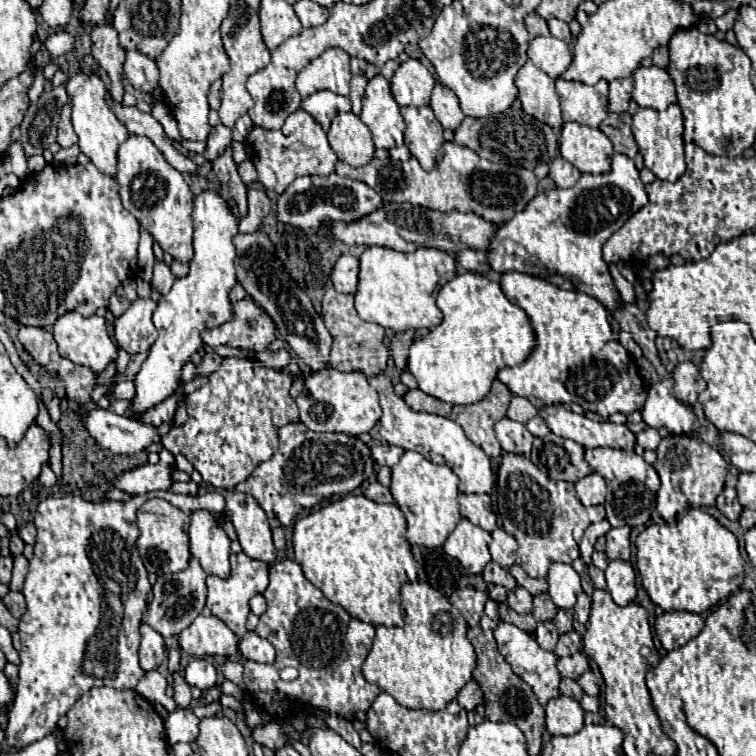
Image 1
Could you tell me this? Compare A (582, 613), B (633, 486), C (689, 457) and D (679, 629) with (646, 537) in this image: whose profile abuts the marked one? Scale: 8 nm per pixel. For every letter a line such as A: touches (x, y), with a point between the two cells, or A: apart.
A: apart
B: touches (649, 516)
C: touches (681, 514)
D: touches (683, 610)

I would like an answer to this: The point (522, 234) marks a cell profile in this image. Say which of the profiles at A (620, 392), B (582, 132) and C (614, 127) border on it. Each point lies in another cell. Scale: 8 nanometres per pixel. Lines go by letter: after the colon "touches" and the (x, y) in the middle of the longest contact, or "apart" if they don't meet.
A: touches (594, 298)
B: touches (603, 172)
C: touches (624, 154)

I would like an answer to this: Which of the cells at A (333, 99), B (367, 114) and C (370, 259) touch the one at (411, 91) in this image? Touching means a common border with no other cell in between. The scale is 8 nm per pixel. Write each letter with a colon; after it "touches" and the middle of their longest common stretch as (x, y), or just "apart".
A: apart
B: touches (392, 94)
C: apart

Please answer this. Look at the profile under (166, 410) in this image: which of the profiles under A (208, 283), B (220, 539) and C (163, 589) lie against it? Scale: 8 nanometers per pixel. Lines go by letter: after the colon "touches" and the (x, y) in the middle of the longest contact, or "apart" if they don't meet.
A: touches (157, 404)
B: apart
C: apart

